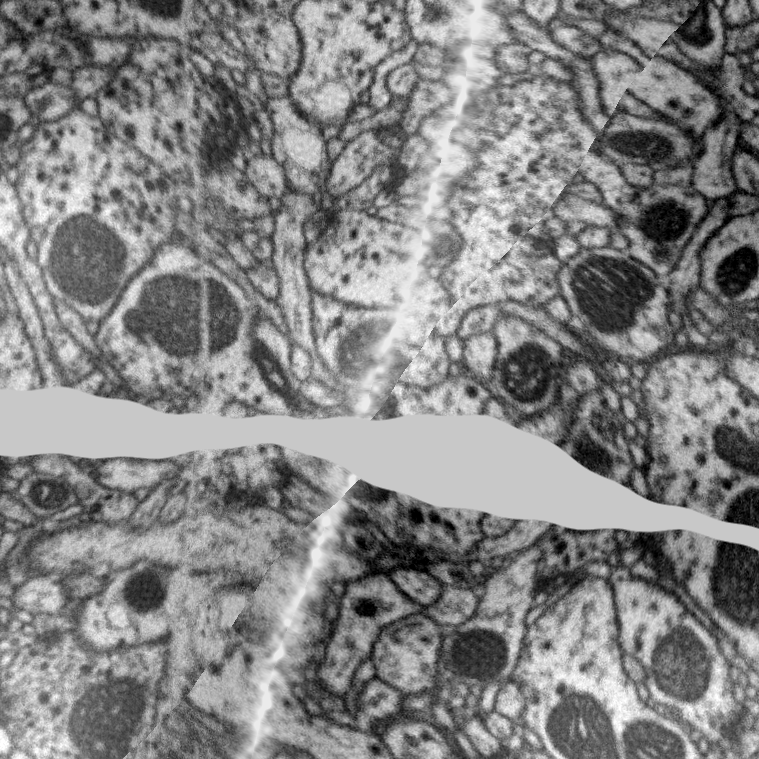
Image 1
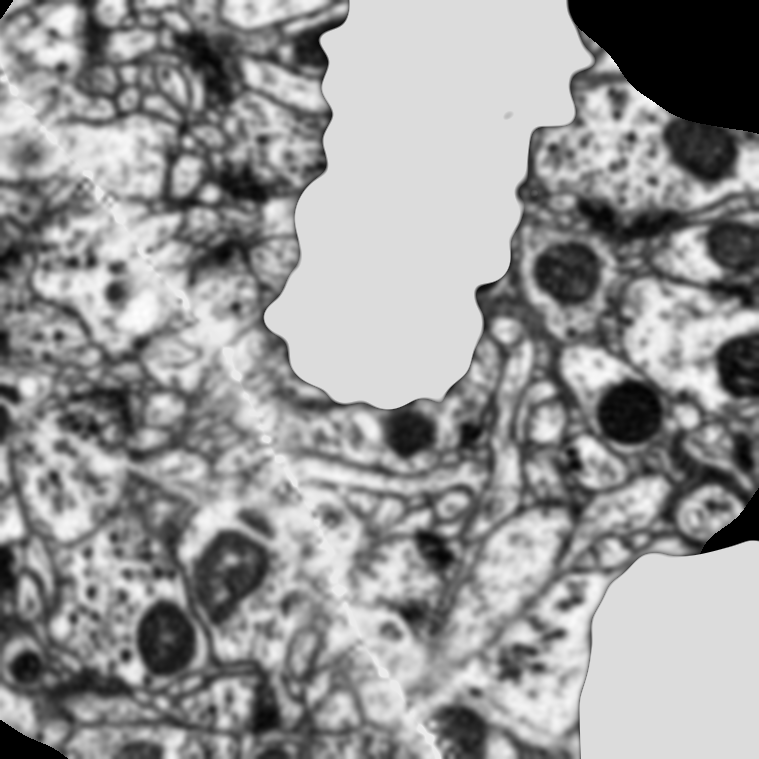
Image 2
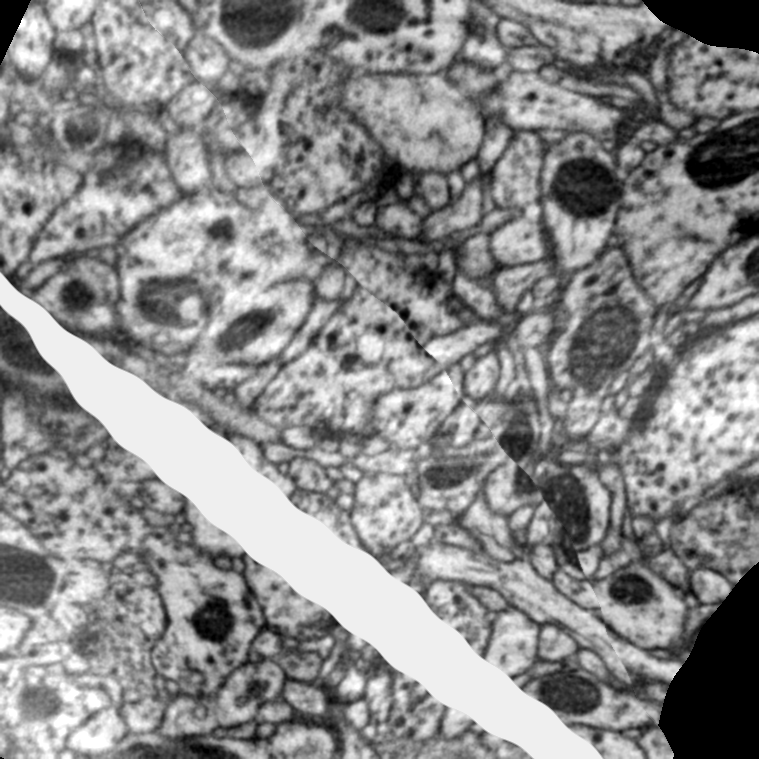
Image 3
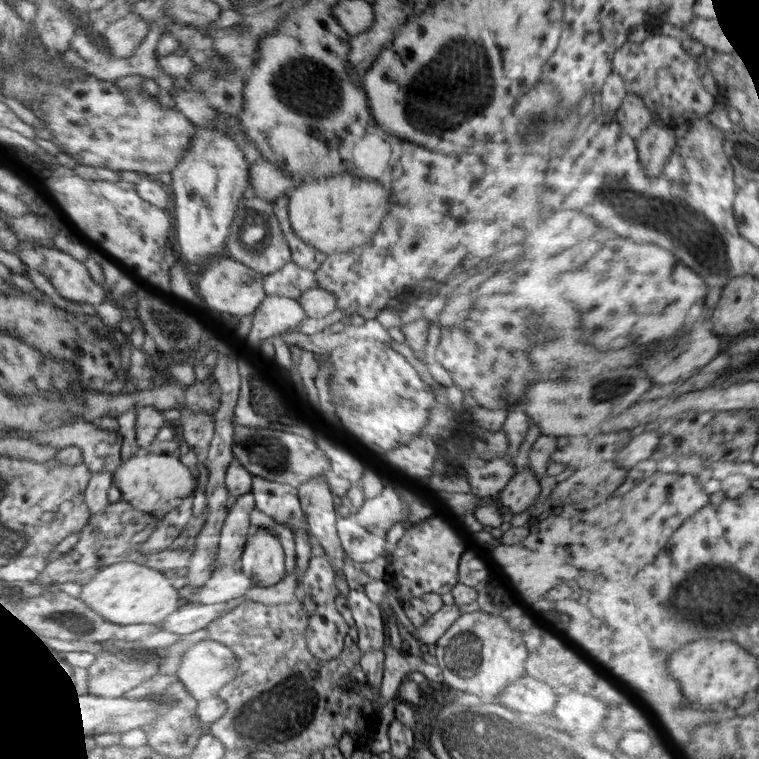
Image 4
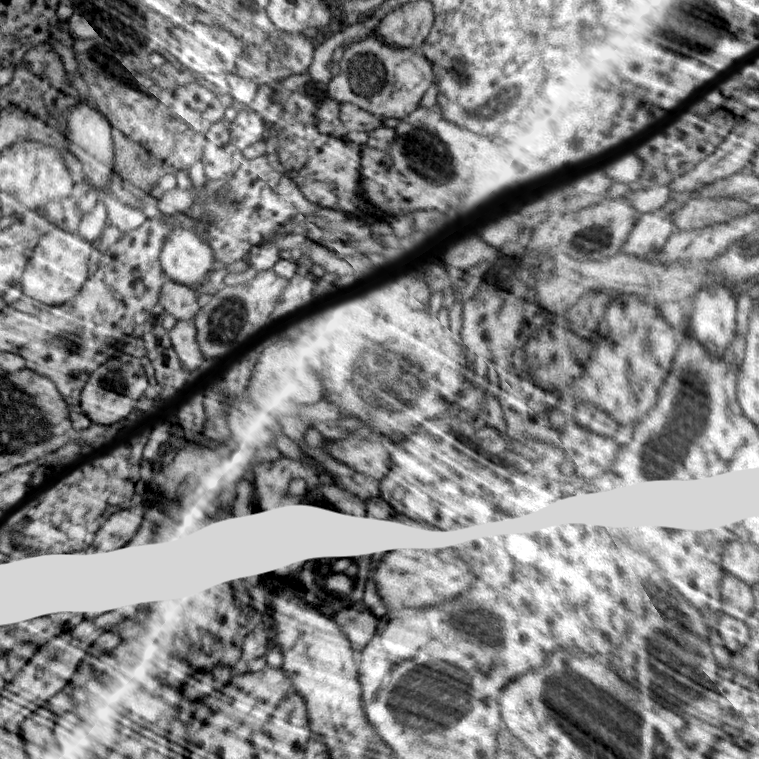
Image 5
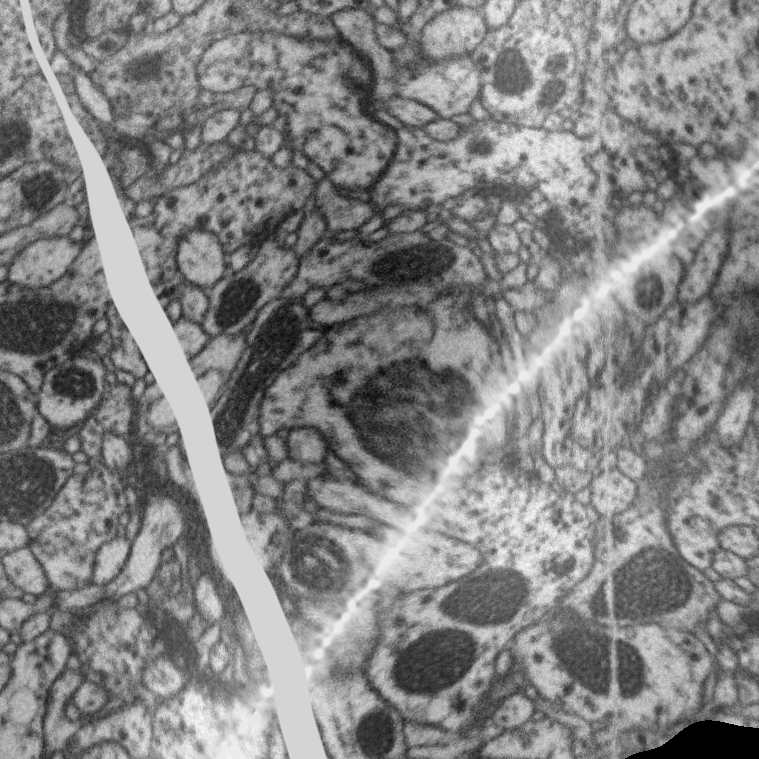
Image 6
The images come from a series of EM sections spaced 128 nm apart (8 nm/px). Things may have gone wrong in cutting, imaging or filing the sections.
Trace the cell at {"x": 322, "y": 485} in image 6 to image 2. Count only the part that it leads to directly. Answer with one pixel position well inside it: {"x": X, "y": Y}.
{"x": 449, "y": 506}

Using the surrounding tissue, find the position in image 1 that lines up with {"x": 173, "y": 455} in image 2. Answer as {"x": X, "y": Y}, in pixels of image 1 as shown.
{"x": 225, "y": 210}

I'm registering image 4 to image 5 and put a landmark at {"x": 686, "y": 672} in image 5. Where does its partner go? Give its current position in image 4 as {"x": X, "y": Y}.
{"x": 547, "y": 114}

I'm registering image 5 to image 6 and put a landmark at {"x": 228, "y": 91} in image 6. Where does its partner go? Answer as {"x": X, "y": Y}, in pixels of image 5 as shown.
{"x": 204, "y": 77}

